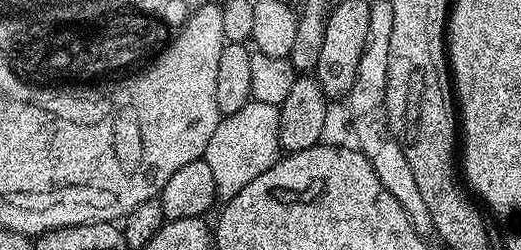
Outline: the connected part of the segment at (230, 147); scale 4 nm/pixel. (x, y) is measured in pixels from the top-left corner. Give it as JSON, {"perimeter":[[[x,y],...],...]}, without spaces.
{"perimeter":[[[251,99],[237,113],[226,115],[217,123],[203,157],[214,174],[216,191],[222,200],[235,196],[243,186],[250,184],[280,159],[279,115],[278,106]]]}

